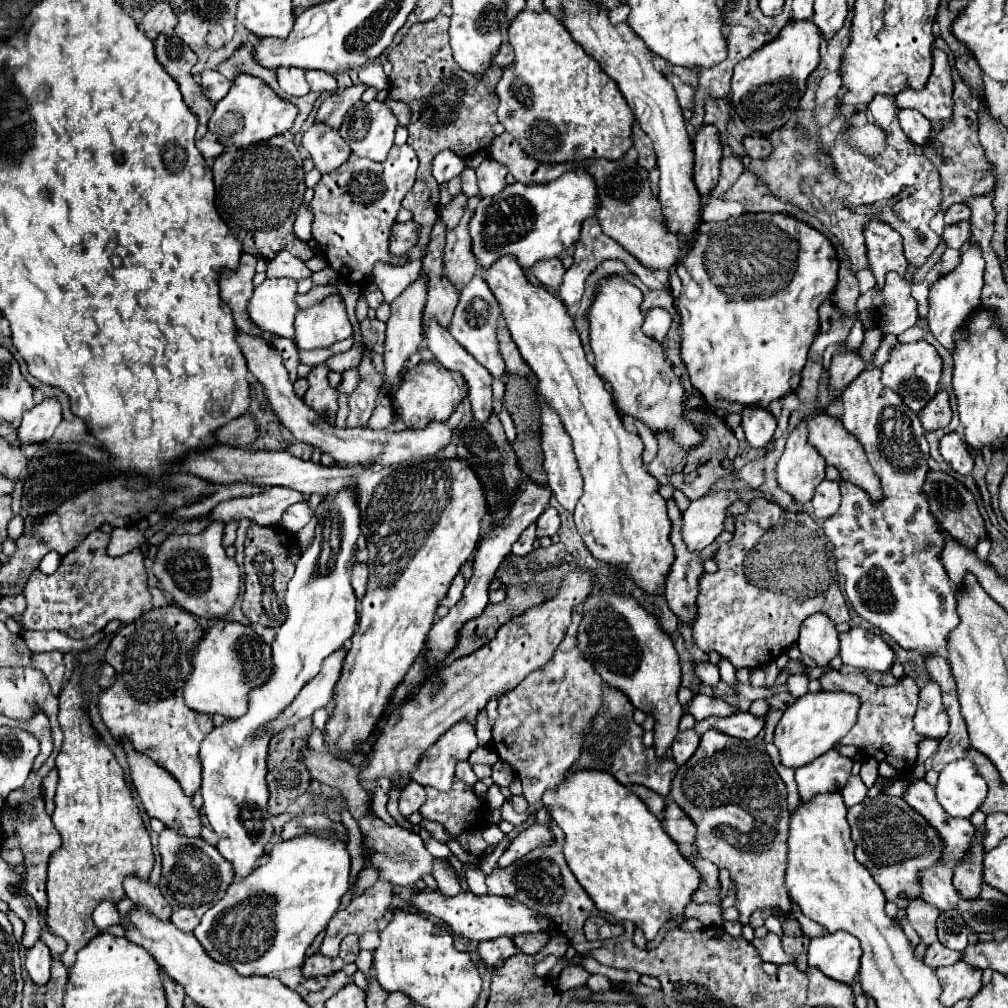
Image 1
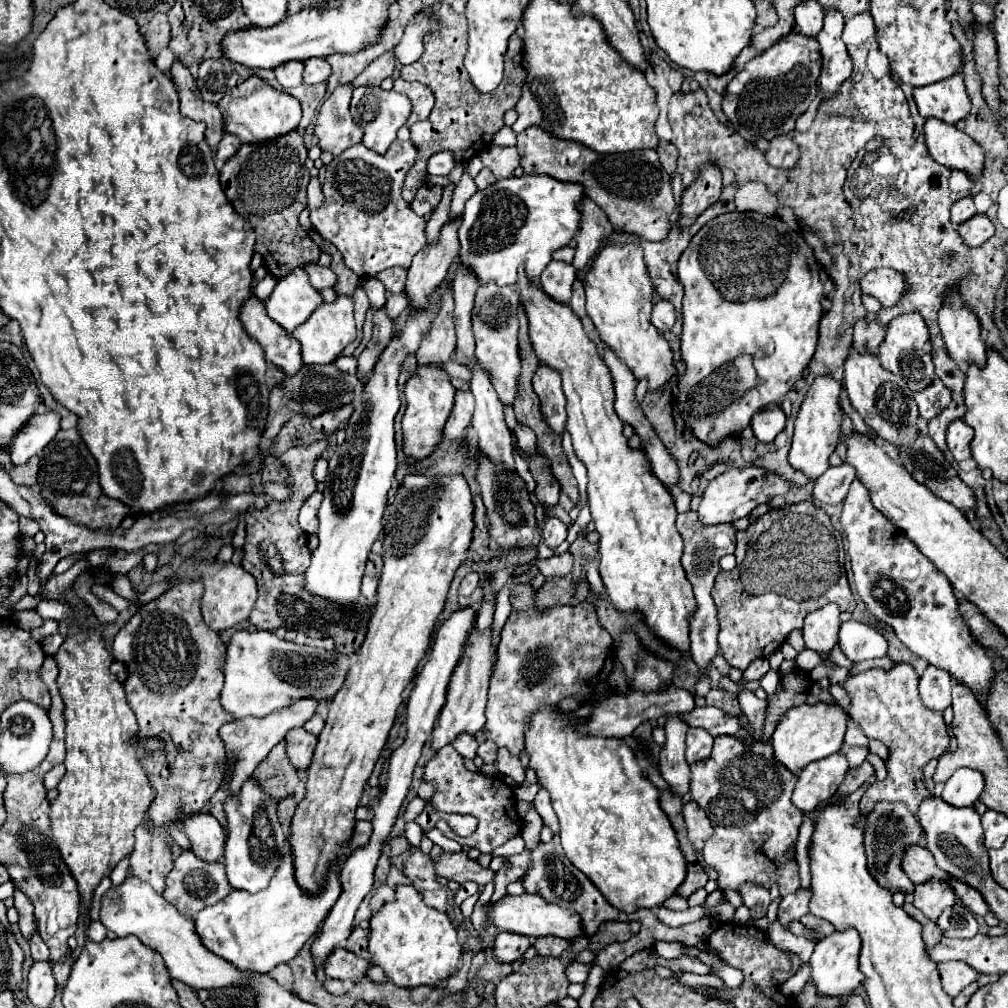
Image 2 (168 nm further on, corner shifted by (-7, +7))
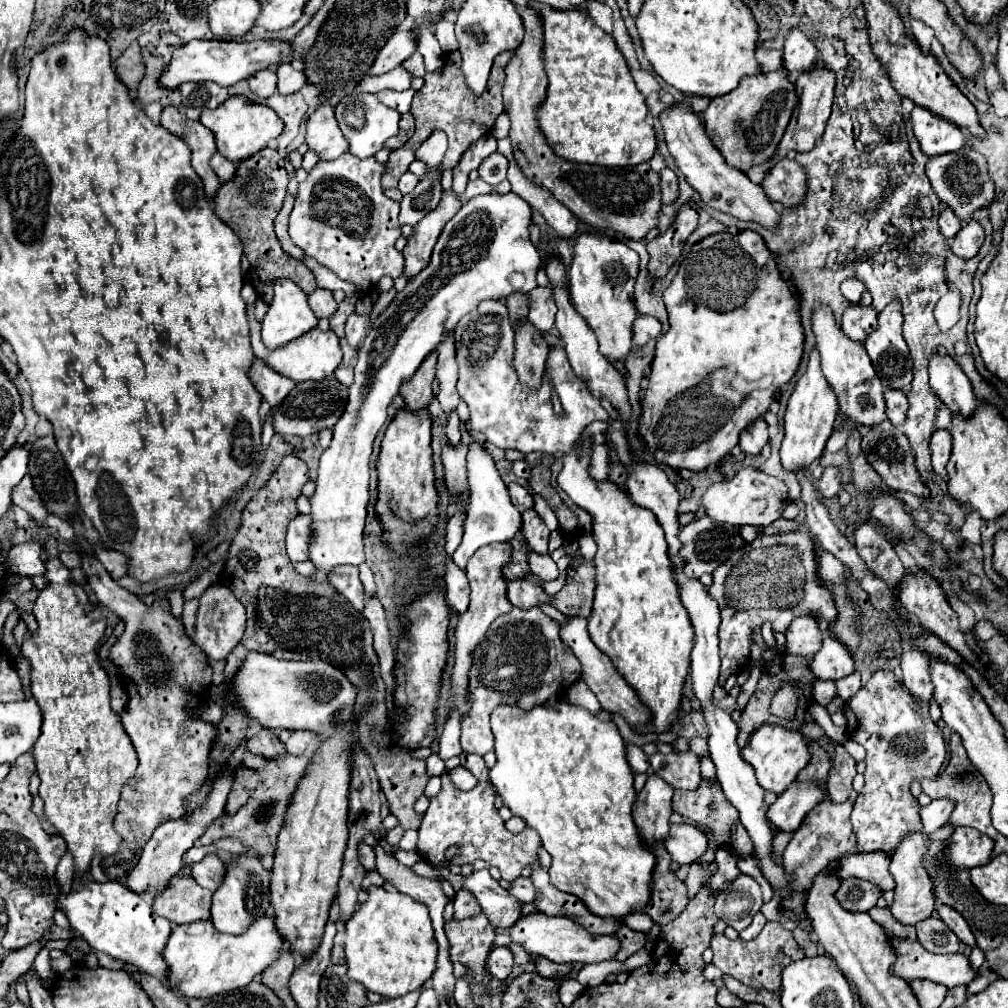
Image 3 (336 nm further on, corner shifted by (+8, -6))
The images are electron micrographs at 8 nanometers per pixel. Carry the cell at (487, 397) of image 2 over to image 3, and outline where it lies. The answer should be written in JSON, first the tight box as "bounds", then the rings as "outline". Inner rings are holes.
{"bounds":[454,441,522,569],"outline":[[[472,441],[468,451],[468,483],[470,483],[470,505],[468,505],[466,527],[464,527],[462,543],[454,553],[454,563],[460,569],[466,569],[468,559],[478,547],[494,543],[494,541],[512,541],[516,531],[522,529],[522,515],[512,505],[508,489],[494,465],[494,459],[478,441]]]}

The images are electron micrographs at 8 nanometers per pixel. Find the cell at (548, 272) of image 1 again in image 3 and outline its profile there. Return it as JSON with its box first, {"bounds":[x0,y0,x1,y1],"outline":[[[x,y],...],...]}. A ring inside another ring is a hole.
{"bounds":[528,287,556,333],"outline":[[[536,287],[530,291],[530,315],[528,319],[534,323],[534,327],[542,333],[554,329],[554,317],[556,317],[556,305],[552,299],[550,287]]]}

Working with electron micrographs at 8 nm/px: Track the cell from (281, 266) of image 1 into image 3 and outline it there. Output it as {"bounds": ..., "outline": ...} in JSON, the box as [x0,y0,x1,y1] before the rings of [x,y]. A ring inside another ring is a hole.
{"bounds":[308,289,338,319],"outline":[[[316,289],[314,293],[308,295],[308,301],[310,301],[310,307],[316,317],[330,319],[338,309],[338,303],[334,301],[332,291],[328,291],[328,289]]]}

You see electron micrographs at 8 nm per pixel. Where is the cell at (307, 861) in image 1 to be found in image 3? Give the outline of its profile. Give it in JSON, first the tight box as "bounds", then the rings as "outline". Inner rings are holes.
{"bounds":[162,917,282,997],"outline":[[[274,917],[256,919],[242,935],[228,935],[214,929],[212,921],[194,921],[174,927],[162,955],[168,965],[166,985],[190,997],[214,997],[248,985],[254,975],[274,963],[282,949],[282,937],[276,931]]]}

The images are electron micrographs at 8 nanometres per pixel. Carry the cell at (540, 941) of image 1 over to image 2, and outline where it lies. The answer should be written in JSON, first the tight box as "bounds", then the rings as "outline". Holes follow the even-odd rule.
{"bounds":[533,936,569,956],"outline":[[[541,936],[533,944],[539,956],[559,956],[567,946],[569,946],[569,940],[559,940],[557,936]]]}

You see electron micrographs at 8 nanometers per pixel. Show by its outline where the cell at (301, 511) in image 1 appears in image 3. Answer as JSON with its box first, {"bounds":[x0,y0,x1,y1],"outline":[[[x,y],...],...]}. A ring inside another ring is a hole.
{"bounds":[286,515,312,563],"outline":[[[298,515],[288,523],[286,533],[286,549],[292,563],[296,561],[308,561],[308,533],[312,533],[312,517],[310,515]]]}

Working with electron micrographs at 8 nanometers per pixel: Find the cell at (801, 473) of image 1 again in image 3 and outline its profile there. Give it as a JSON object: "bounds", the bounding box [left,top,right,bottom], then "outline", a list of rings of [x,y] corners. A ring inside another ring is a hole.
{"bounds":[780,349,840,473],"outline":[[[812,349],[808,369],[798,379],[798,383],[788,399],[788,407],[786,407],[786,415],[784,415],[786,433],[784,433],[784,441],[780,447],[780,459],[782,459],[782,465],[786,471],[798,473],[800,469],[808,469],[822,455],[826,441],[834,431],[834,419],[838,415],[838,409],[840,407],[836,401],[836,393],[828,385],[826,377],[822,375],[822,369],[820,369],[820,355],[816,353],[816,349]]]}

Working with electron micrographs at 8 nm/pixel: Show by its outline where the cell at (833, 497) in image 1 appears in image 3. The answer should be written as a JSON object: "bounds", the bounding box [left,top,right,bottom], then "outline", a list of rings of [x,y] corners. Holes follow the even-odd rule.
{"bounds":[818,467,842,499],"outline":[[[826,467],[824,469],[824,473],[822,473],[822,477],[820,477],[820,481],[818,481],[818,493],[824,497],[824,499],[830,499],[830,497],[834,497],[838,491],[840,491],[840,477],[842,477],[842,473],[840,473],[840,469],[836,469],[836,467]]]}

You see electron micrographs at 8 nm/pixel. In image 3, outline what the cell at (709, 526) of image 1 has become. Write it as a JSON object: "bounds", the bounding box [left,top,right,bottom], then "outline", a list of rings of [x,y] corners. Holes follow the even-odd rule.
{"bounds":[702,467,790,527],"outline":[[[744,467],[736,473],[734,479],[714,483],[702,497],[706,515],[716,523],[728,523],[728,525],[756,525],[766,527],[782,517],[784,507],[790,503],[788,499],[788,487],[784,481],[766,475],[754,467]]]}

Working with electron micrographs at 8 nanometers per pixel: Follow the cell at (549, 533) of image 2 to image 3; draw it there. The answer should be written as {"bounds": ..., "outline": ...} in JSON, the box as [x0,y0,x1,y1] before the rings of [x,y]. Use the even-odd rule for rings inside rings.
{"bounds":[530,553,560,581],"outline":[[[530,553],[530,569],[532,573],[540,579],[540,581],[554,581],[560,573],[558,573],[558,567],[556,563],[552,561],[550,555],[536,555],[536,553]]]}

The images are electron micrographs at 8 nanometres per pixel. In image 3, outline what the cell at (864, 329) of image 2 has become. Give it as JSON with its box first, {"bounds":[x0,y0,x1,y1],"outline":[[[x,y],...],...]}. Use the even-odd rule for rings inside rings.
{"bounds":[842,303,878,341],"outline":[[[860,303],[848,305],[842,315],[842,331],[854,341],[864,341],[878,325],[876,317],[878,311],[872,305],[870,307],[864,307]]]}

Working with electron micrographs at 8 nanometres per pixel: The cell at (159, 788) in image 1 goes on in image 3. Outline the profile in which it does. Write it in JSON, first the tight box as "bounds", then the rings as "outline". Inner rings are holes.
{"bounds":[192,855,226,891],"outline":[[[206,855],[200,863],[192,865],[192,877],[194,881],[210,891],[216,891],[220,887],[220,881],[224,879],[226,865],[216,855]]]}

